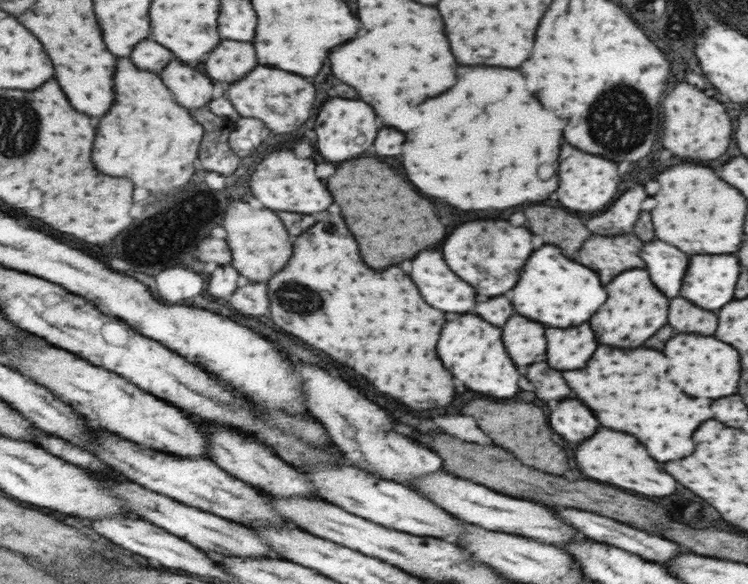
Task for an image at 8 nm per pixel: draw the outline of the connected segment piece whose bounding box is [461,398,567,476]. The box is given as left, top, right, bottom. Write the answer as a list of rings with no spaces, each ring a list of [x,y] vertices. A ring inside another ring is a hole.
[[[473,400],[469,402],[463,410],[463,414],[473,416],[473,420],[477,422],[477,426],[481,428],[483,434],[487,434],[491,438],[493,444],[499,444],[501,448],[513,452],[517,456],[517,460],[525,464],[529,464],[531,468],[541,468],[543,472],[561,476],[567,470],[567,454],[551,440],[551,428],[543,416],[543,412],[539,408],[535,408],[533,404],[521,404],[521,402],[511,402],[511,400],[499,400],[499,406],[493,400]]]

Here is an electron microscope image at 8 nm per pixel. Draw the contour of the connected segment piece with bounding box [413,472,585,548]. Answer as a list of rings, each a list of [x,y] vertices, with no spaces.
[[[445,472],[425,476],[417,484],[413,484],[413,488],[417,492],[421,492],[423,496],[429,496],[429,500],[433,500],[435,504],[441,504],[441,508],[445,508],[453,516],[457,516],[469,524],[483,526],[485,530],[517,534],[517,536],[523,536],[523,538],[529,538],[529,540],[541,542],[541,544],[549,544],[555,548],[565,548],[567,544],[571,544],[571,540],[585,540],[585,536],[581,536],[581,532],[577,532],[573,526],[565,524],[553,510],[549,510],[545,506],[539,506],[539,504],[533,504],[527,500],[501,496],[485,486],[467,482],[461,478],[453,478]]]

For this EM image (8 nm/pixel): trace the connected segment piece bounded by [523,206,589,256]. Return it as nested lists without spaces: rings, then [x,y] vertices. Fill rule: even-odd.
[[[529,206],[523,214],[527,218],[527,228],[533,234],[539,234],[545,244],[557,244],[565,256],[575,254],[581,242],[589,236],[589,230],[585,230],[581,220],[559,208]]]

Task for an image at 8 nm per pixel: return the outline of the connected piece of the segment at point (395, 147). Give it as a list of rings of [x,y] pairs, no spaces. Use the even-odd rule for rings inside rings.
[[[343,98],[327,100],[325,104],[321,104],[321,112],[317,112],[313,130],[317,130],[317,152],[327,162],[343,162],[343,160],[359,158],[363,156],[363,152],[367,152],[371,144],[373,144],[373,152],[379,156],[397,156],[403,144],[401,132],[395,132],[391,128],[379,130],[379,124],[375,122],[375,114],[371,106],[367,106],[361,100],[343,100]]]

